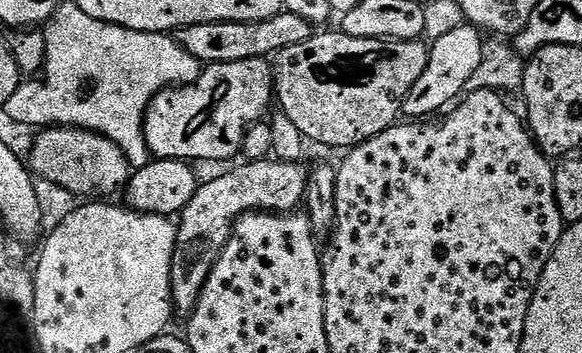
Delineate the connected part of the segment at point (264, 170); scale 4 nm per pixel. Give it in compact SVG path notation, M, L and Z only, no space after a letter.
M276 158L250 160L241 162L234 172L225 172L198 187L195 198L187 202L176 221L177 249L171 266L171 290L173 307L178 313L188 314L197 307L203 286L231 238L234 223L248 212L298 211L306 199L309 171L301 162L292 164Z

